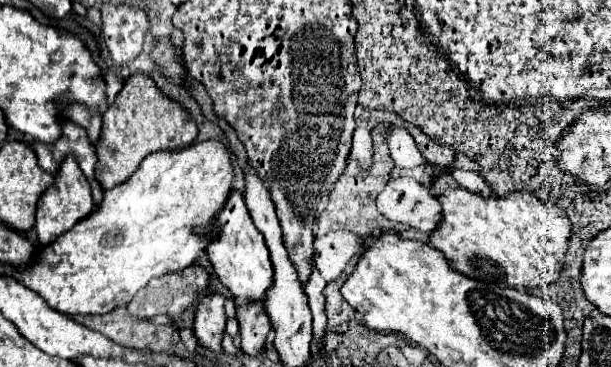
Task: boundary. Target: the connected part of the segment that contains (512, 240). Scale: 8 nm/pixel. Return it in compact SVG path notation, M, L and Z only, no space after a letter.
M448 187L438 197L442 205L442 219L438 227L428 235L428 245L440 249L446 261L466 277L500 285L500 287L548 287L558 279L560 267L564 263L564 253L568 249L570 219L564 209L552 203L540 201L534 193L514 191L502 197L484 197L482 193L468 191L464 187Z

